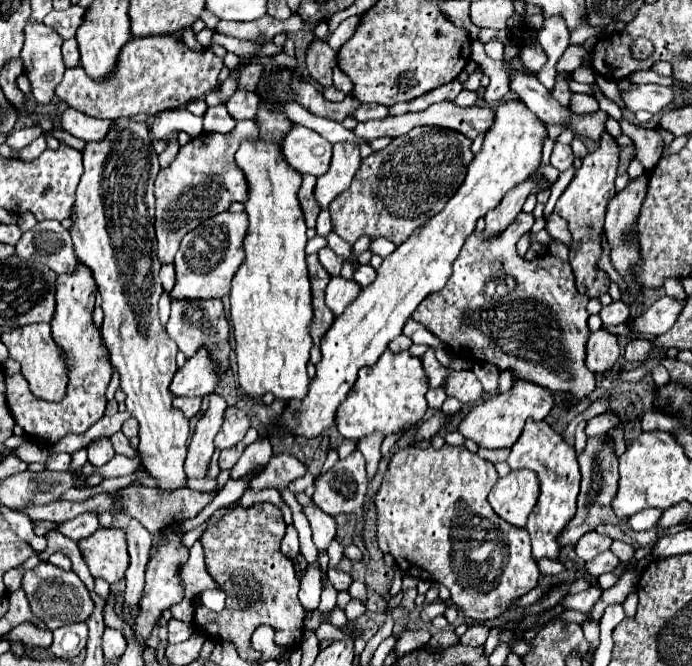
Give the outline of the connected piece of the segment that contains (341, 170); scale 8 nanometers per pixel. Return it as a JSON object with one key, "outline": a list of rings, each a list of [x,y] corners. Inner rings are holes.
{"outline":[[[335,143],[329,171],[317,177],[315,201],[325,209],[337,195],[341,195],[353,181],[359,167],[359,147],[355,143]]]}

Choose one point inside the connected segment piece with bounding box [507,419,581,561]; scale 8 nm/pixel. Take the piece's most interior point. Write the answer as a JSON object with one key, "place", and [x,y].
{"place":[539,448]}

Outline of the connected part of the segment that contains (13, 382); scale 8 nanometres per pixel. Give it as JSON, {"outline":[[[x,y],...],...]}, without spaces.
{"outline":[[[77,263],[77,269],[71,273],[63,273],[55,281],[55,315],[51,319],[51,331],[57,339],[57,345],[67,353],[69,359],[69,385],[67,395],[59,403],[49,403],[37,399],[25,381],[21,373],[7,375],[7,399],[9,409],[13,411],[13,417],[17,419],[17,425],[25,429],[27,435],[39,437],[47,443],[57,443],[67,433],[83,433],[93,423],[97,423],[103,417],[105,411],[105,389],[111,379],[111,363],[109,353],[105,351],[105,343],[93,325],[93,307],[95,307],[95,293],[97,283],[93,279],[93,273],[87,265]]]}

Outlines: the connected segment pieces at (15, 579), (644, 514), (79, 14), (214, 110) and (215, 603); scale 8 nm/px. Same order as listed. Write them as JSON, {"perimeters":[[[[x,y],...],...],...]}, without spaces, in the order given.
{"perimeters":[[[[31,557],[16,568],[9,570],[3,577],[4,584],[8,592],[14,592],[21,586],[24,573],[35,568],[40,563],[38,557]]],[[[647,507],[639,513],[635,513],[633,517],[629,517],[629,525],[631,529],[655,529],[659,525],[659,519],[663,517],[663,511],[657,507]]],[[[71,5],[67,11],[51,11],[45,17],[45,25],[55,29],[63,39],[73,39],[81,23],[85,21],[85,7],[81,5]]],[[[217,105],[217,107],[209,107],[205,113],[205,125],[203,125],[203,133],[229,133],[235,127],[235,119],[229,115],[225,105]]],[[[219,587],[203,591],[199,599],[201,599],[201,603],[203,603],[205,607],[209,607],[211,611],[223,611],[223,607],[225,607],[225,593],[223,593]]]]}

